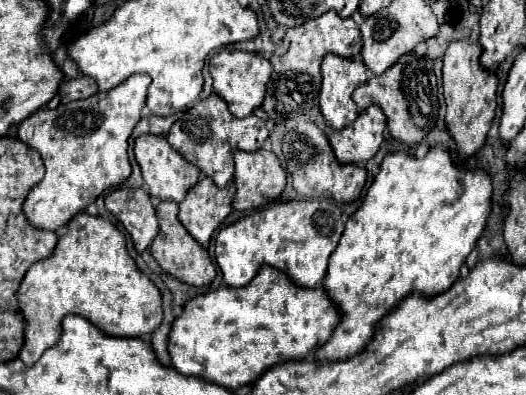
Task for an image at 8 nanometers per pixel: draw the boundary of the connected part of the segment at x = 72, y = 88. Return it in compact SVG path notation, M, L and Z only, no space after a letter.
M79 76L79 78L67 80L67 82L63 82L61 88L59 88L61 102L81 100L81 98L87 98L87 96L93 96L93 94L97 94L97 84L95 84L95 80L89 78L89 76Z

